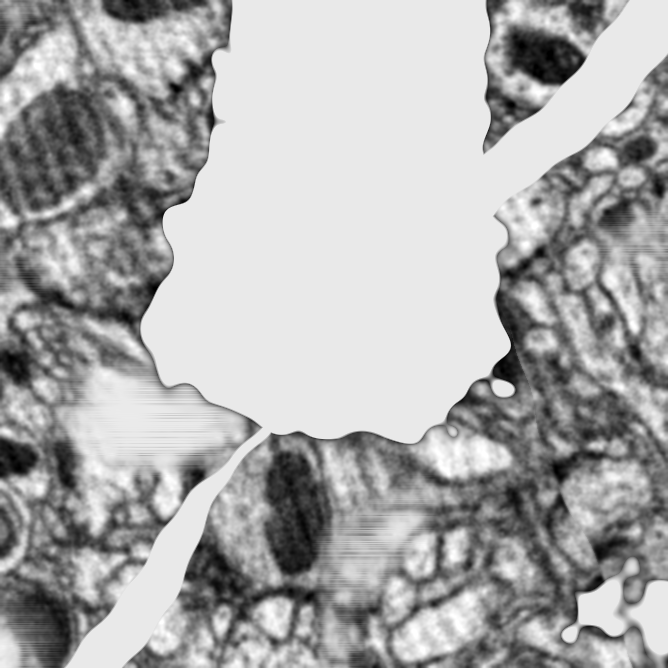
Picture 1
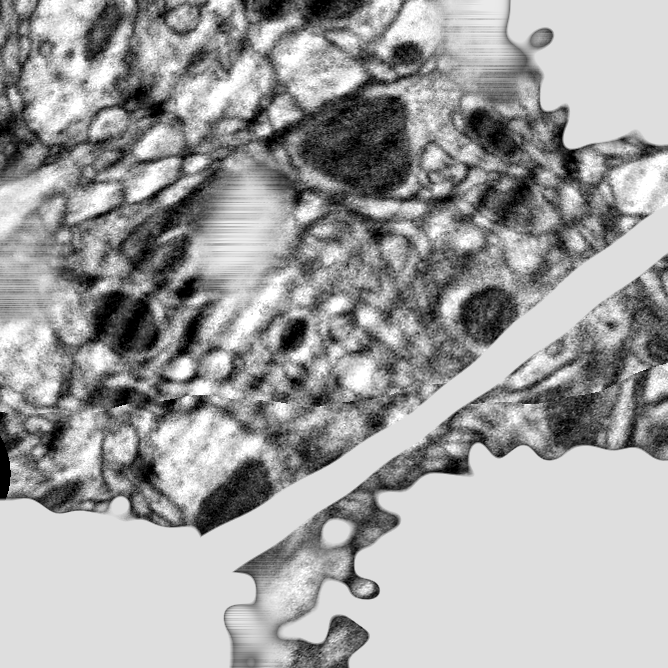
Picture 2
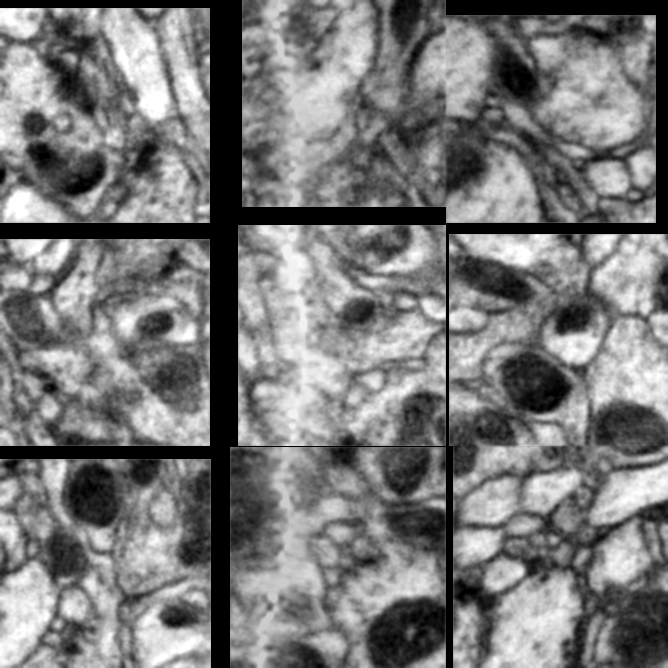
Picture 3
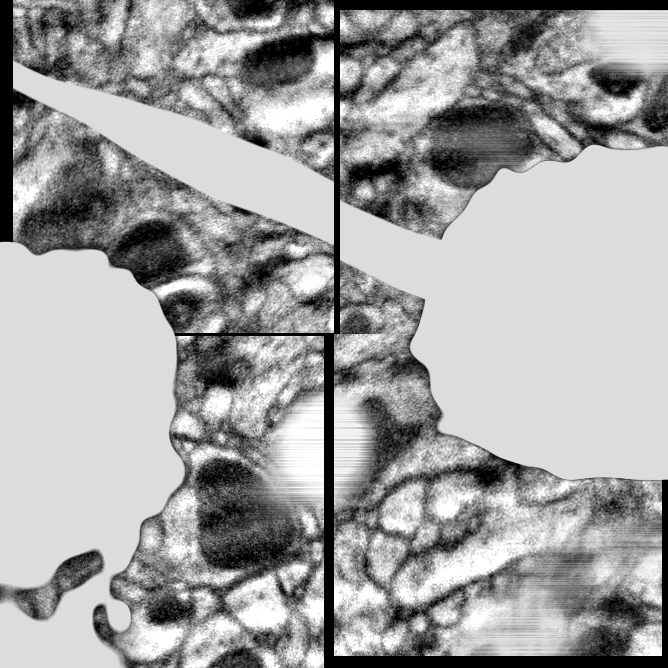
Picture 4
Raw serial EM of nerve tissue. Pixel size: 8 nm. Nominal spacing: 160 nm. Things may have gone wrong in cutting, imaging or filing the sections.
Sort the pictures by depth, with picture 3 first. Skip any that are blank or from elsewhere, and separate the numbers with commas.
3, 2, 4, 1

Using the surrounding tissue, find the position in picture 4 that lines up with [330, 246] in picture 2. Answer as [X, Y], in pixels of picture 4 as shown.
[271, 413]

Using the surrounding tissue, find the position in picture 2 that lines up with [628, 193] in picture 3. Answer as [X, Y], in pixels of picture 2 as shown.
[87, 504]

